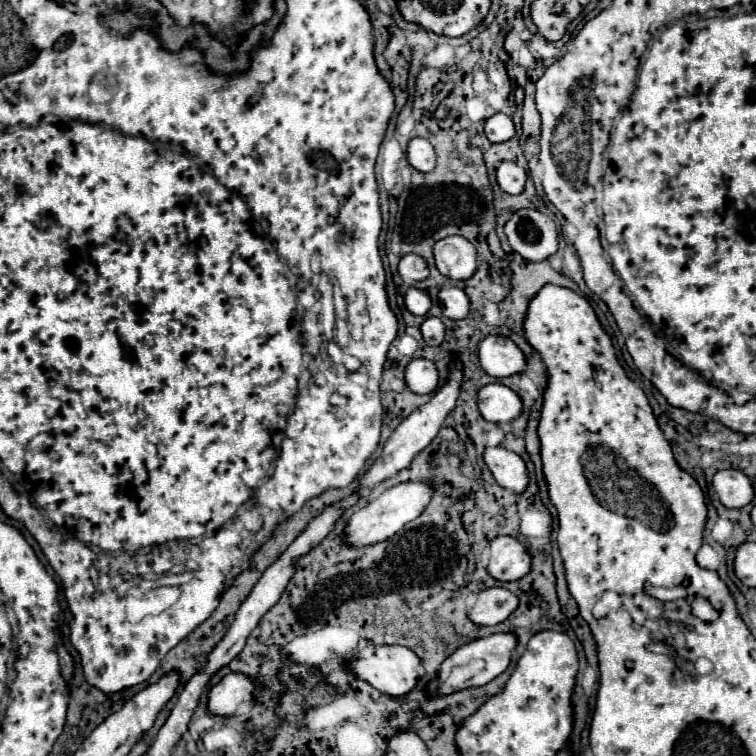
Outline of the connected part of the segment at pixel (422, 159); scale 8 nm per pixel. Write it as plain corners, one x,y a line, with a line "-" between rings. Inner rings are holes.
413,137
407,145
407,161
413,169
427,173
435,167
435,149
427,139

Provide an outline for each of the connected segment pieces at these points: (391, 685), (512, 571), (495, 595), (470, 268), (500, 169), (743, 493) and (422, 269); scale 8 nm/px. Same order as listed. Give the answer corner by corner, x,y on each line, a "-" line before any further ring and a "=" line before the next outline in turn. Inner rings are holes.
379,645
371,657
353,657
343,665
357,679
371,683
375,689
391,697
409,693
421,671
419,657
401,645
=
495,537
491,543
491,559
487,571
499,581
517,581
531,569
527,543
513,537
=
491,587
477,593
477,601
467,617
475,625
497,625
505,621
517,609
517,605
519,601
511,591
503,587
=
451,235
437,241
433,247
433,255
439,273
455,281
469,279
477,269
475,247
465,237
459,235
=
501,161
497,165
495,175
497,175
497,183
499,183
501,191
505,191
505,193
517,195
517,193
521,193
525,189
525,179
527,179
525,169
521,169
513,161
=
737,469
717,471
713,477
713,489
719,495
721,503
729,509
745,507
753,499
753,487
749,477
745,477
=
415,253
403,255
397,269
399,269
401,279
403,279
407,285
419,283
419,281
423,281
423,279
429,275
429,269
427,269
425,259
419,257
419,255
415,255

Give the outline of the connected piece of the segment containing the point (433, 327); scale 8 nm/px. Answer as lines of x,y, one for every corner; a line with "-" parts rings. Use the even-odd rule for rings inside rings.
427,317
421,323
421,333
423,333
423,341
427,345
441,345
443,343
443,335
445,335
445,327
443,327
441,319

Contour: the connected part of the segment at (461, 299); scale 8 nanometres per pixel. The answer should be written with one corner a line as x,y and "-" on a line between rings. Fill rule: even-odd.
443,287
439,291
439,301
443,307
443,315
449,319
463,319
469,313
469,299
459,287

